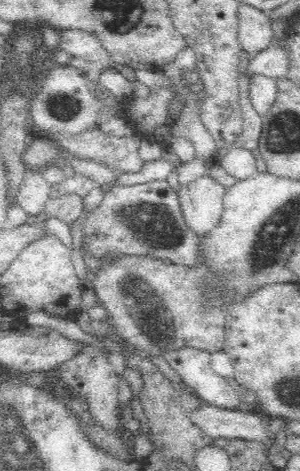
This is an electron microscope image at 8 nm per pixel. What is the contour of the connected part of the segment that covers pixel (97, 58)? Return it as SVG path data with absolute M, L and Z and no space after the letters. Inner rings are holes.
M58 31L60 33L60 41L58 47L66 53L70 53L76 59L82 59L86 63L86 75L88 79L94 83L94 87L98 87L100 83L100 75L112 67L110 61L110 53L104 49L102 41L86 31Z

